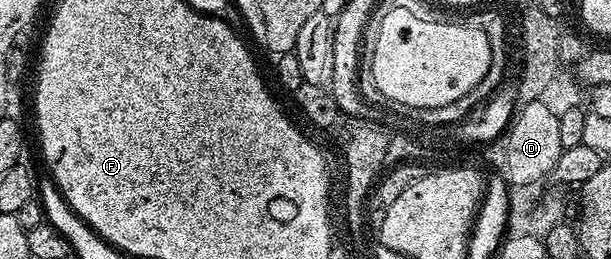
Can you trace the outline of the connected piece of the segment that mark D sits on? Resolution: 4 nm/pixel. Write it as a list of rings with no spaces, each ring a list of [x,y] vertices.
[[[547,100],[526,101],[517,108],[506,132],[504,141],[503,176],[509,186],[539,185],[551,174],[558,163],[558,155],[564,148],[558,132],[559,112],[547,105]]]

